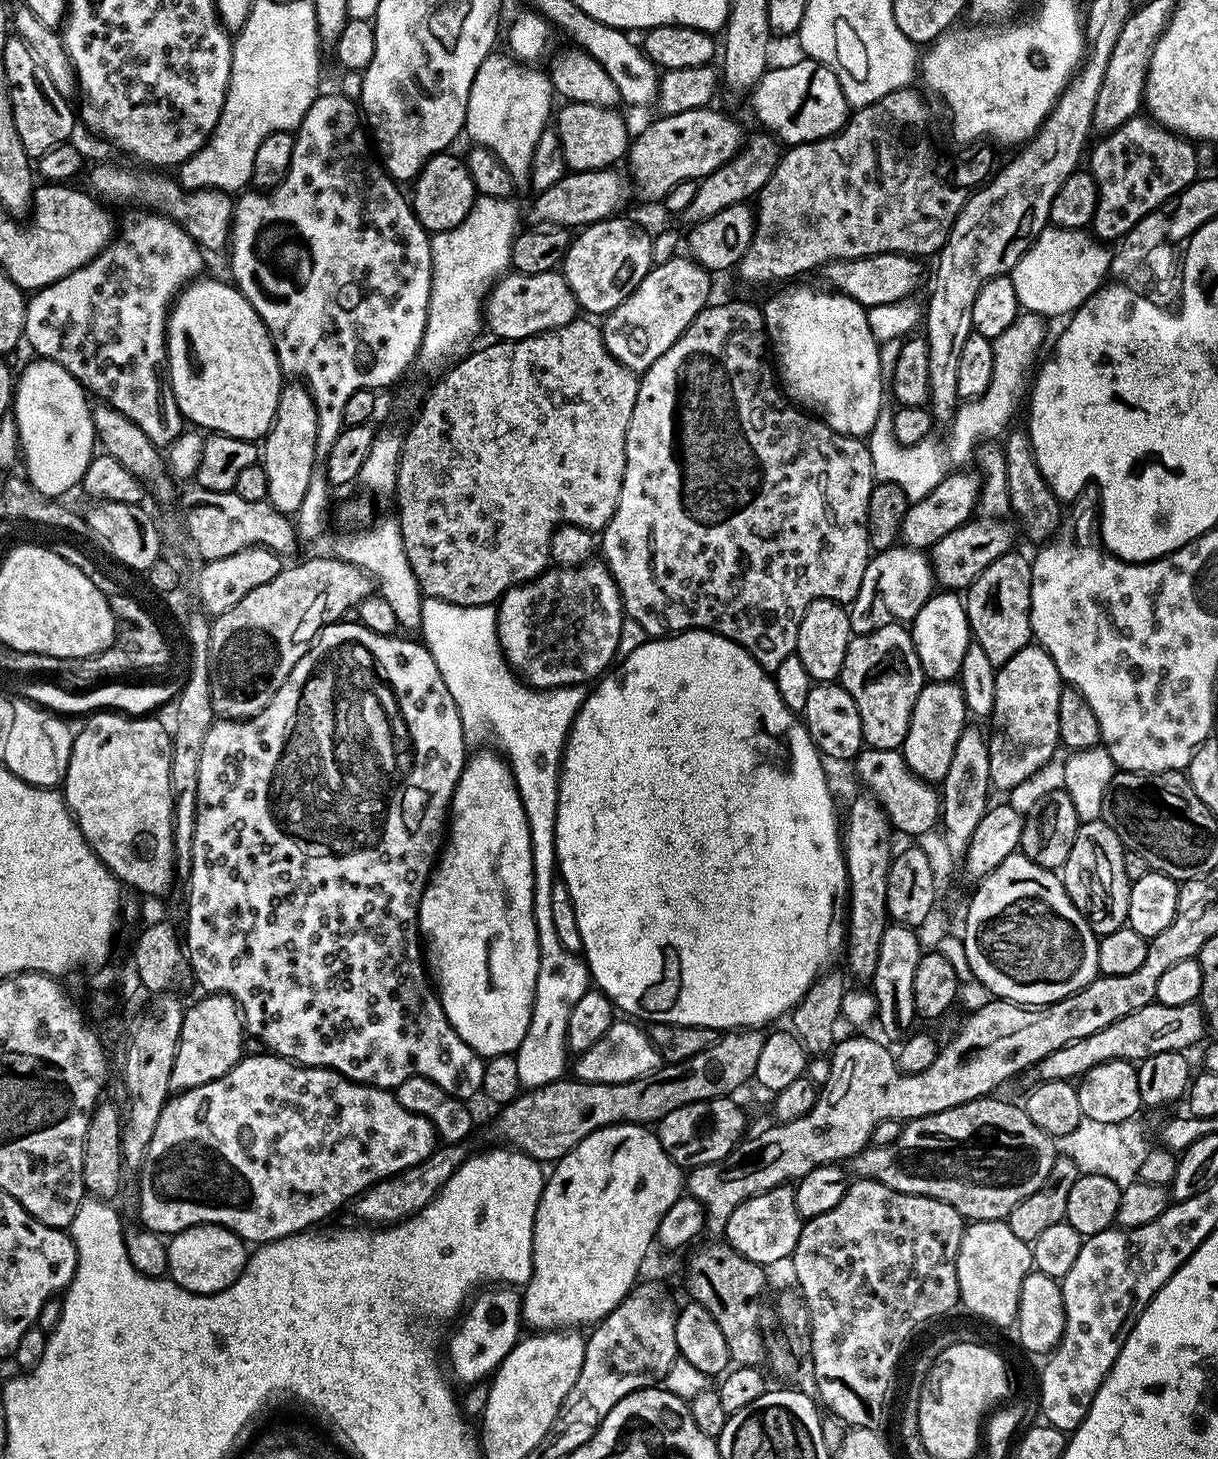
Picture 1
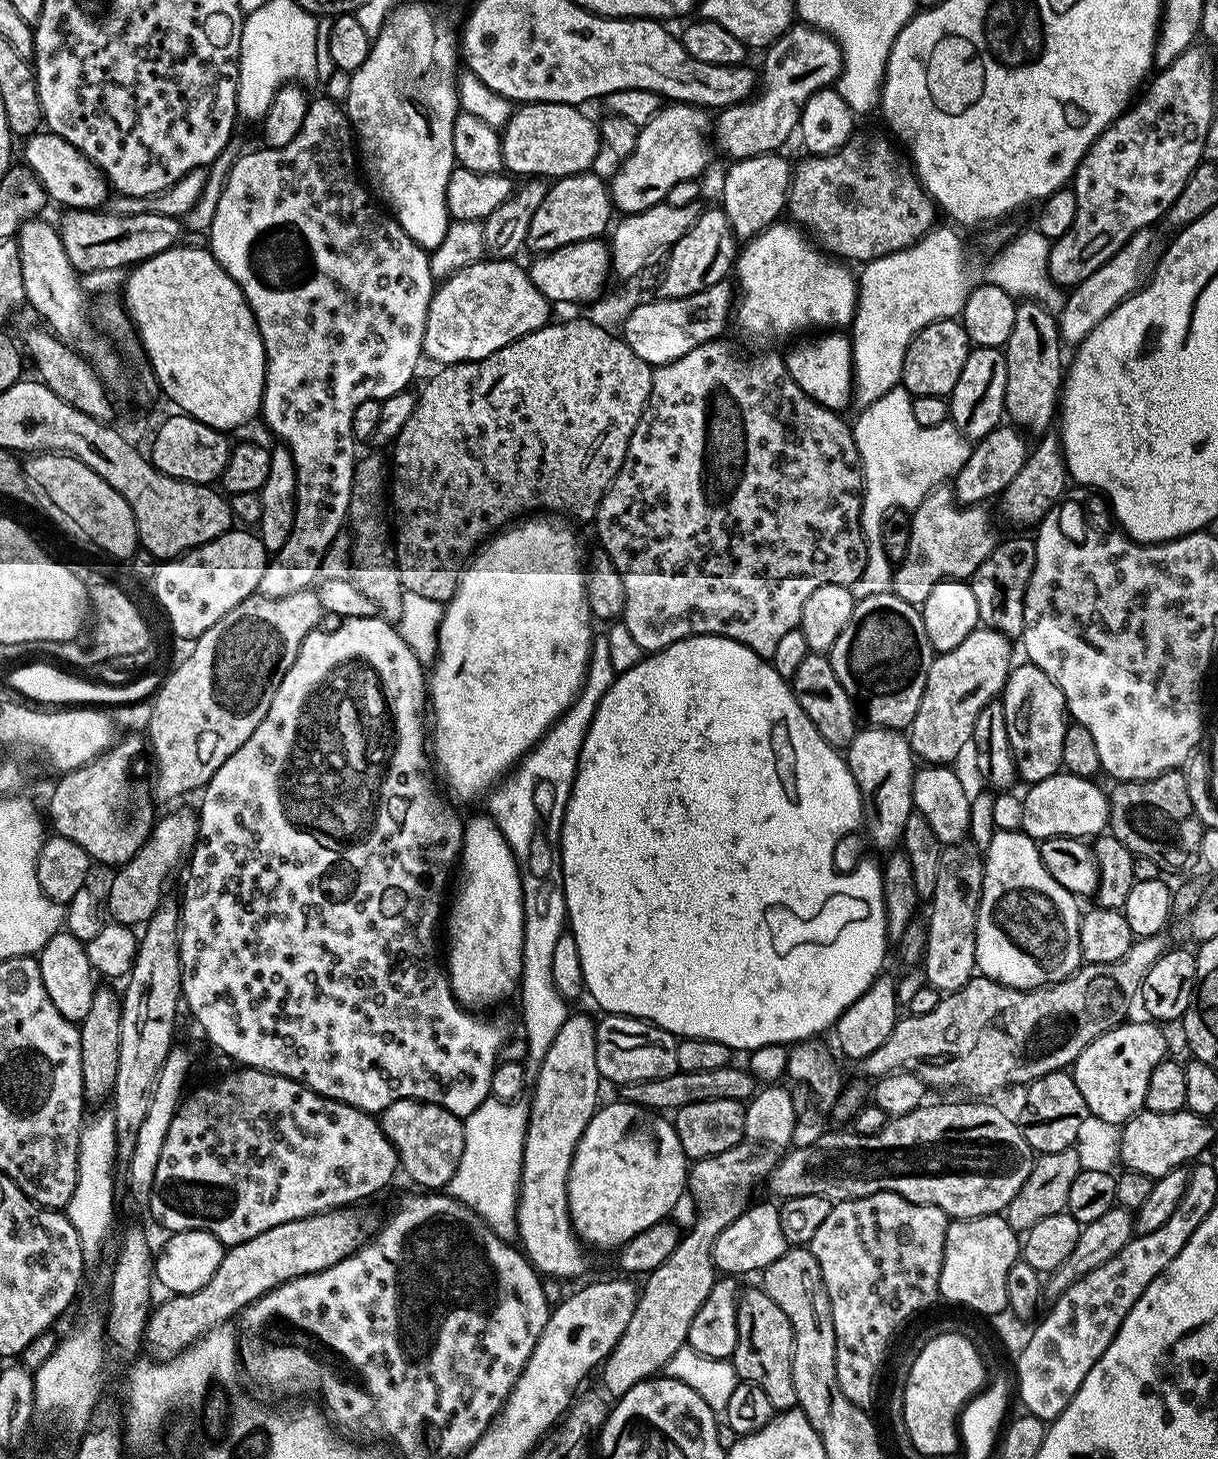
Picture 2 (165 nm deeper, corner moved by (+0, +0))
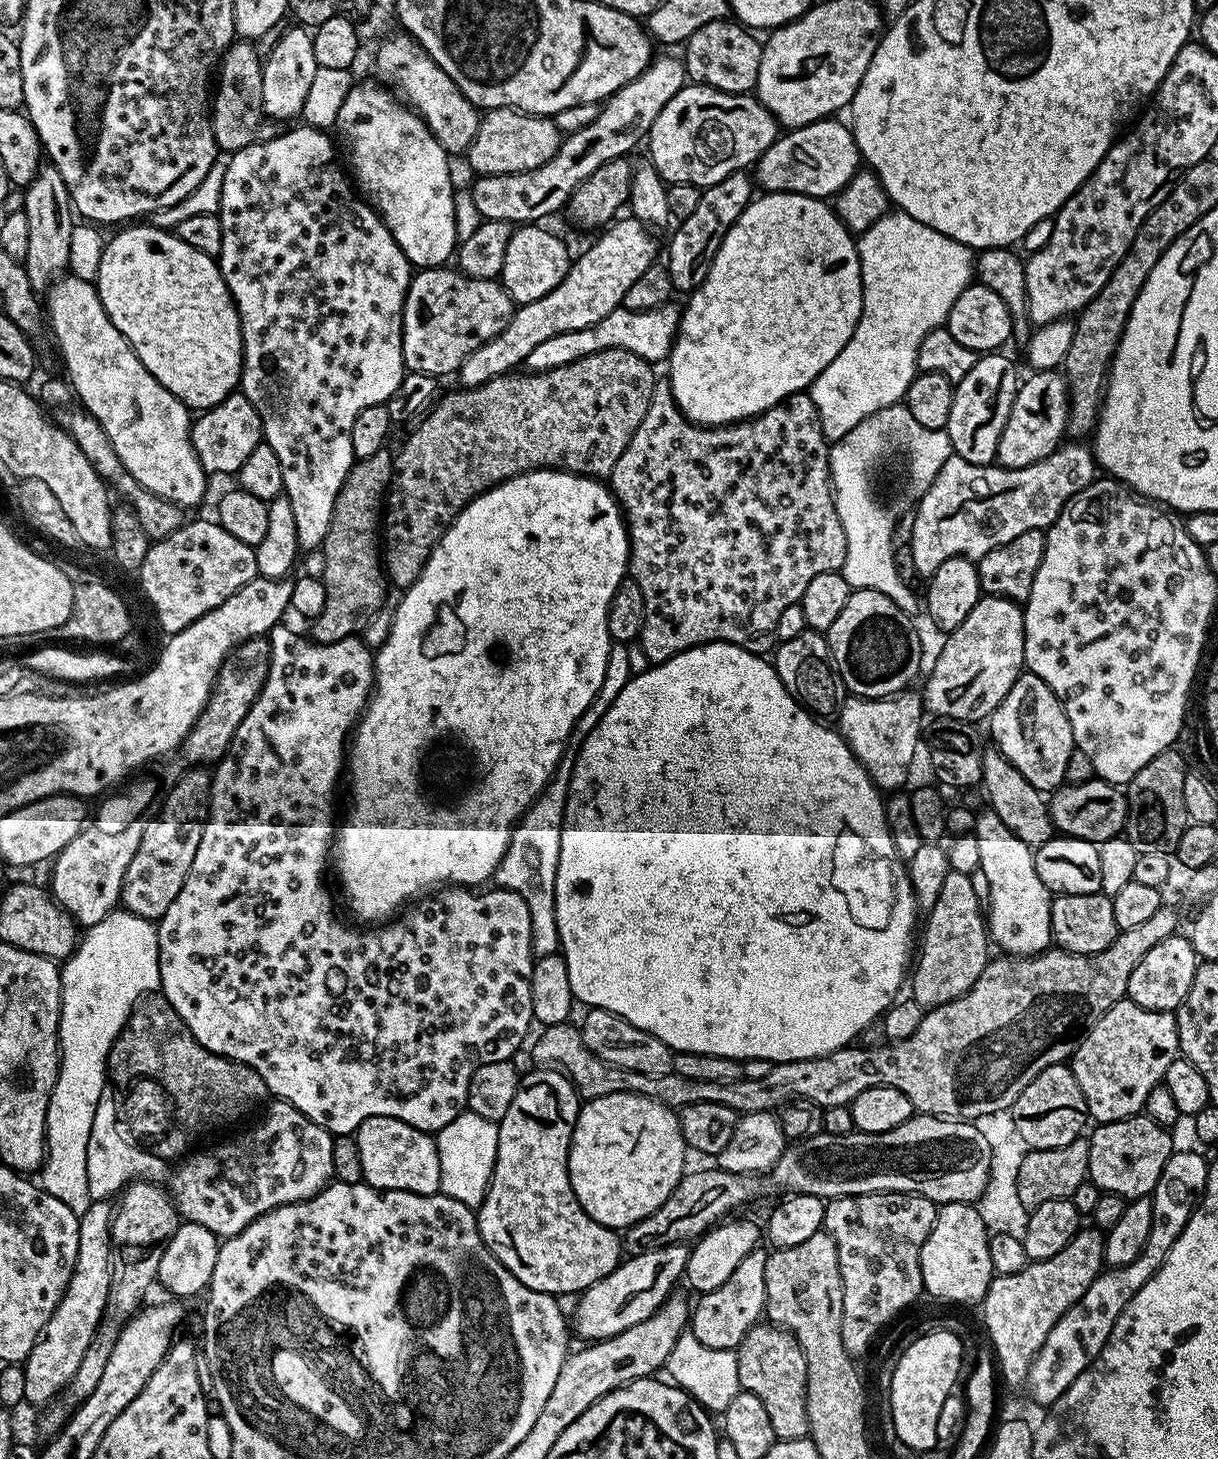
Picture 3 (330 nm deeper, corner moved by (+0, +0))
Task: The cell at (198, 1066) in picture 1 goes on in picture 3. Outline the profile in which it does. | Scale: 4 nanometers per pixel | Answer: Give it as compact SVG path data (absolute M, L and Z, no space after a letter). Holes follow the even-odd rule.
M93 1200L90 1207L79 1213L78 1258L74 1270L54 1314L40 1331L30 1354L22 1362L26 1374L25 1401L30 1405L47 1406L59 1397L65 1386L78 1374L82 1354L94 1338L100 1320L104 1317L110 1294L112 1273L112 1214L114 1208L107 1200Z

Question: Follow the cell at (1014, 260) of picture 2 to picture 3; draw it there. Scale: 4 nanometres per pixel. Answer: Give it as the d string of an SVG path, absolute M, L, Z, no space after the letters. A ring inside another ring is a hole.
M899 210L888 211L878 222L859 233L855 245L862 274L862 314L850 342L846 342L838 358L818 374L810 389L824 437L829 442L850 434L850 430L854 430L858 422L870 418L870 414L903 401L910 382L918 375L916 359L922 338L947 321L950 306L958 302L958 294L974 280L973 249Z

